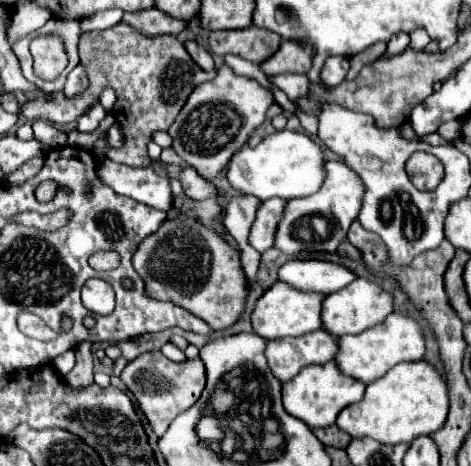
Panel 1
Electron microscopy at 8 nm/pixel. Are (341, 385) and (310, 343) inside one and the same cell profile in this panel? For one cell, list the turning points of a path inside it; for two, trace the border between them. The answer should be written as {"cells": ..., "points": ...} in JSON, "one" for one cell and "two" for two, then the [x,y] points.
{"cells":"two","points":[[281,384],[291,381],[304,367],[324,364],[333,360]]}

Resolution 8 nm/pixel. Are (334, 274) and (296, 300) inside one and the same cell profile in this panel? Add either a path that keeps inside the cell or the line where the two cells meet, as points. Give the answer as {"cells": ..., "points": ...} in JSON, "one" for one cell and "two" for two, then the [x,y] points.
{"cells":"two","points":[[278,281],[283,281],[284,283],[290,284],[292,287],[298,288],[298,291],[318,292],[319,294],[324,294],[325,296]]}

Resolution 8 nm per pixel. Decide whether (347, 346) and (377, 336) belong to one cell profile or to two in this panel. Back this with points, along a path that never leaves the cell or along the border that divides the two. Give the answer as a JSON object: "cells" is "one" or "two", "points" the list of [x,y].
{"cells":"one","points":[[362,345]]}

